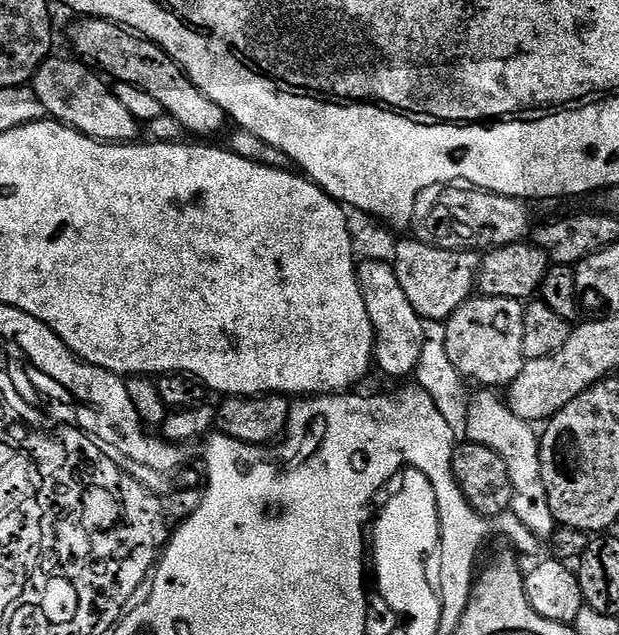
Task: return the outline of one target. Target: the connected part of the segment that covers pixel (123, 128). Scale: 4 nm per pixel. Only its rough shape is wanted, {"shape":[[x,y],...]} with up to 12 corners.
{"shape":[[50,55],[31,87],[44,115],[104,144],[143,136],[88,64]]}

